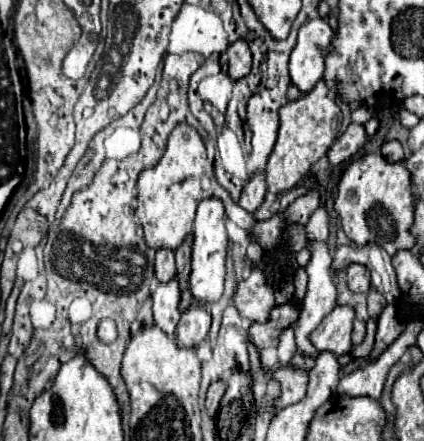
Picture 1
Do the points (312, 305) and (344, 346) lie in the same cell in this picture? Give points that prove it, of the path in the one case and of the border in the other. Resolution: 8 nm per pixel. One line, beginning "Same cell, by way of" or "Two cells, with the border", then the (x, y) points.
Two cells, with the border (314, 355), (315, 347), (310, 341), (311, 332), (314, 332), (315, 328), (323, 321), (323, 318), (330, 314), (332, 309), (335, 309), (338, 305)

